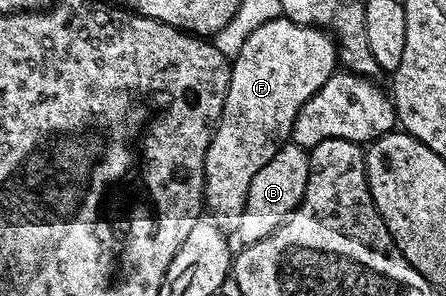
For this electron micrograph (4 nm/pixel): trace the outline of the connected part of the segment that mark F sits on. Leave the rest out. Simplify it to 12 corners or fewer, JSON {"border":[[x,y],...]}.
{"border":[[284,18],[232,57],[204,207],[241,215],[251,178],[333,76],[330,33]]}

